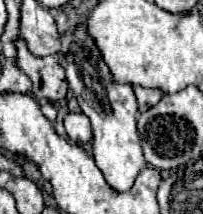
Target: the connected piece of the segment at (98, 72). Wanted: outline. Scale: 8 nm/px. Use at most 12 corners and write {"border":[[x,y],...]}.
{"border":[[72,30],[66,80],[92,122],[94,160],[118,192],[146,168],[130,84]]}

